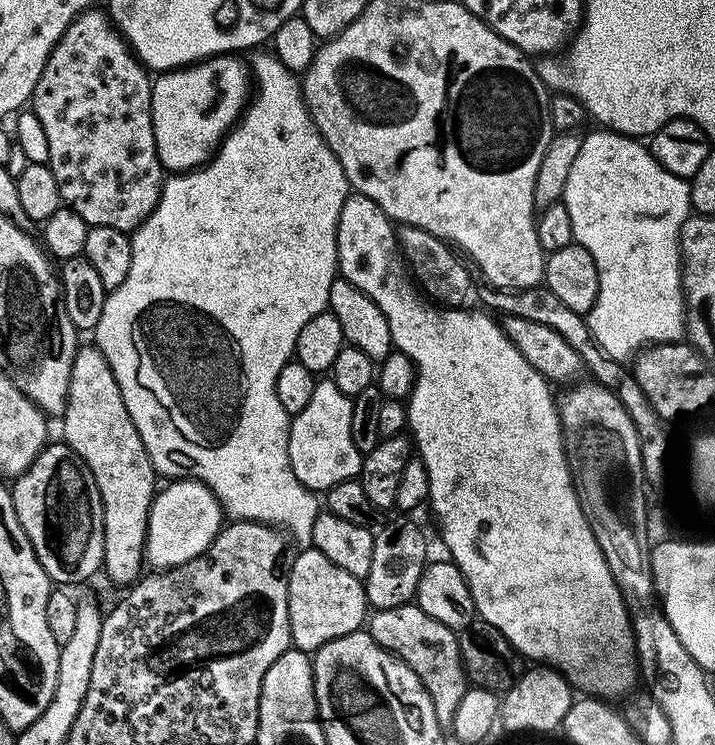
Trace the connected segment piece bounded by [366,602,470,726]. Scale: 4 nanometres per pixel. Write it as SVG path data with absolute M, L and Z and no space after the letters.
M414 602L390 610L375 609L367 617L366 630L379 648L406 662L406 666L418 674L426 694L430 694L430 702L434 702L434 718L438 718L442 726L451 726L462 703L462 694L466 694L470 686L460 653L459 635L442 626L442 622L430 618L430 614L425 614Z

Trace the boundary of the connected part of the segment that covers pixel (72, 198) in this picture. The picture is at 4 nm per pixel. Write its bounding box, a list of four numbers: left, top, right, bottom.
[30,10,166,233]

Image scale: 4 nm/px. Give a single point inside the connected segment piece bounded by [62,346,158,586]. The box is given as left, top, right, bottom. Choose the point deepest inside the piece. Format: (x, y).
(97, 426)

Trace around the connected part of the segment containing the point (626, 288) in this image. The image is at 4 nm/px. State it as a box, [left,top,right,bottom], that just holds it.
[562,130,693,362]

